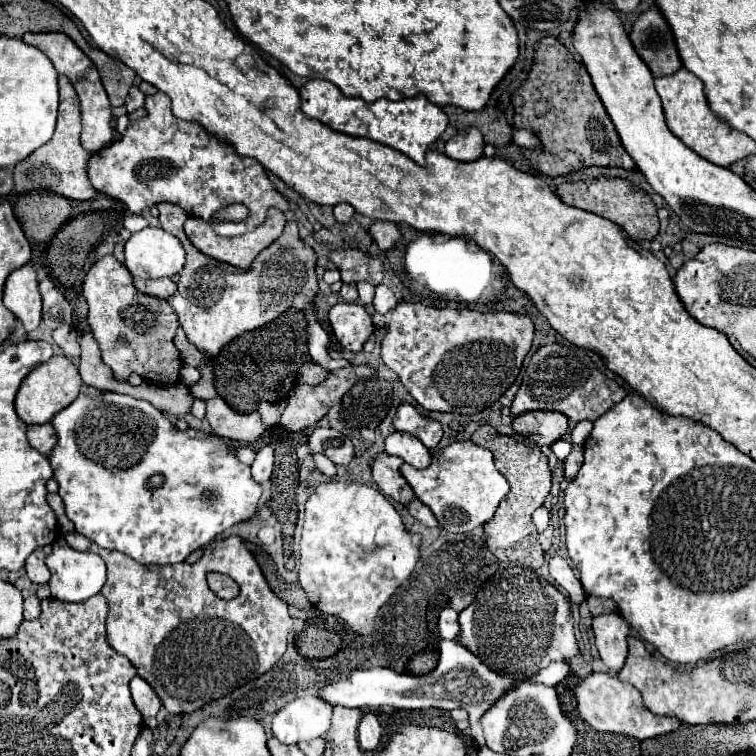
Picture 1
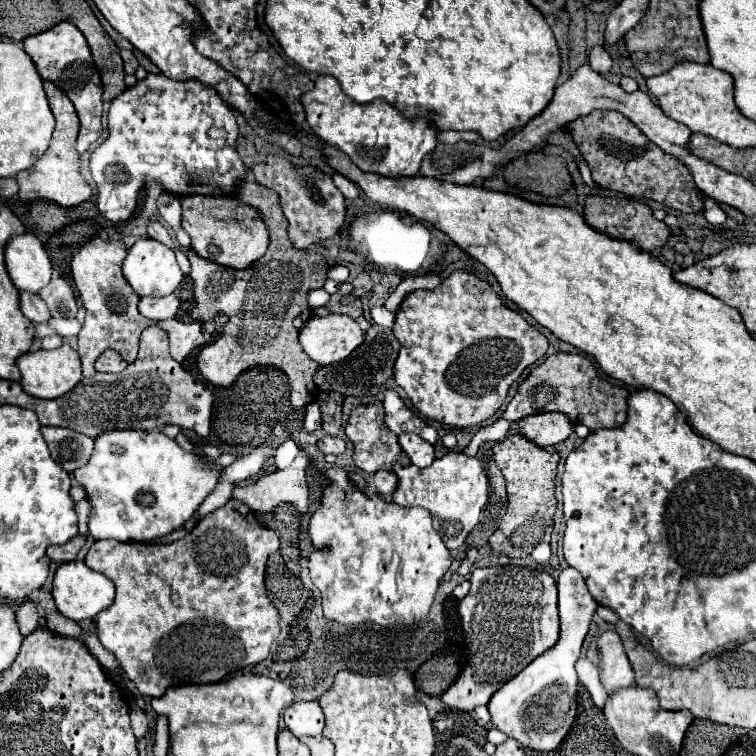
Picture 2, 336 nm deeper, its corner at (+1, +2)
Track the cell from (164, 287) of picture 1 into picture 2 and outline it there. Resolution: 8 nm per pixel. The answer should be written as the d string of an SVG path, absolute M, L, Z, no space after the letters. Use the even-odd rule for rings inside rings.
M169 294L169 296L163 296L163 298L151 298L151 296L145 296L139 300L139 312L149 318L149 320L167 320L167 318L175 318L177 314L177 308L179 308L179 300L175 294Z

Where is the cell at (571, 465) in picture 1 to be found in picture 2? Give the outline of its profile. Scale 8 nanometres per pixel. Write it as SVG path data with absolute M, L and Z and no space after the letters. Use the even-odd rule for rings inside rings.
M511 434L503 442L493 446L495 460L507 482L507 512L501 520L501 526L489 538L489 548L493 554L505 556L529 556L539 542L551 540L553 514L557 506L555 498L555 478L559 466L559 454L547 448L537 446L521 434Z

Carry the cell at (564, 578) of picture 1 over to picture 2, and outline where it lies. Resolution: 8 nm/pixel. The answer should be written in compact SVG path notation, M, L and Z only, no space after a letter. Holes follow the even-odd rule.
M565 568L559 574L557 586L559 586L559 620L561 620L561 632L557 644L547 652L543 652L541 656L537 656L515 678L511 678L503 688L499 688L489 702L491 720L497 730L505 732L509 738L519 740L523 746L541 752L551 752L559 748L559 744L563 742L575 720L577 684L579 684L575 662L579 658L581 644L589 630L591 618L599 606L589 594L583 576L573 568Z

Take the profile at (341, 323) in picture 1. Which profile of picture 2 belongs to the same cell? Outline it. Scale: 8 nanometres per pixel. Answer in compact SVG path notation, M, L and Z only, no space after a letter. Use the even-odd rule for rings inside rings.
M329 314L325 318L311 316L299 332L301 348L311 360L317 360L317 364L321 366L329 366L345 360L357 346L361 346L361 342L363 342L363 330L351 316L345 316L345 314Z

